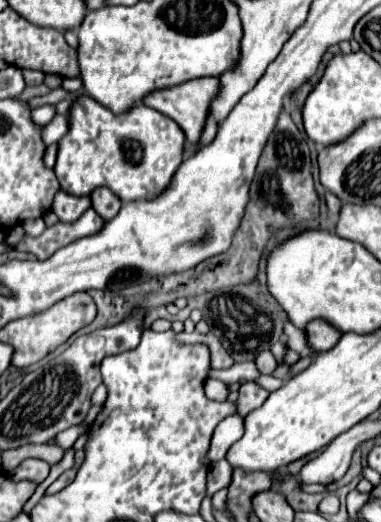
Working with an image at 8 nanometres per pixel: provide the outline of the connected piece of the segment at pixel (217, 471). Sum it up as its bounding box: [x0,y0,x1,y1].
[208,460,232,496]

